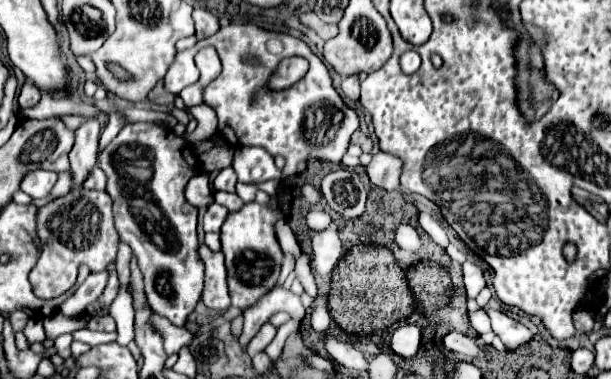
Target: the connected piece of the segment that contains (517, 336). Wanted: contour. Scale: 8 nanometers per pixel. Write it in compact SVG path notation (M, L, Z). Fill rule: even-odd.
M488 310L488 316L492 320L494 332L500 336L500 340L506 344L506 348L514 350L522 344L526 344L532 338L532 332L518 320L506 316L500 310Z

